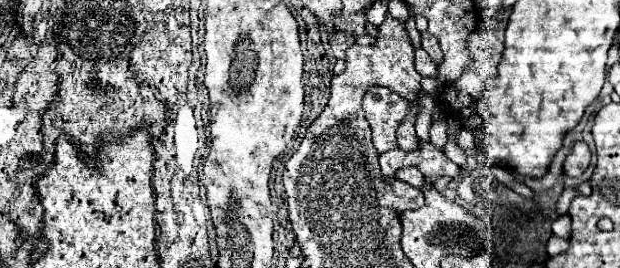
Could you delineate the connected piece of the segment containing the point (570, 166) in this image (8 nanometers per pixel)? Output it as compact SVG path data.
M579 140L571 146L571 150L565 158L565 164L563 164L563 172L567 176L581 176L585 172L585 168L589 166L589 160L591 160L589 146L583 140Z

